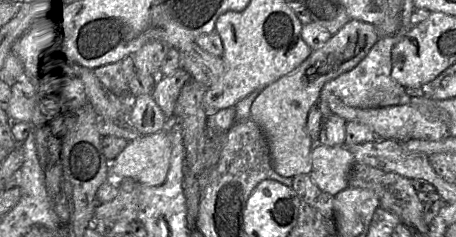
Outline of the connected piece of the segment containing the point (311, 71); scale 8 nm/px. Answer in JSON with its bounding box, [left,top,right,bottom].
[250,19,380,177]

